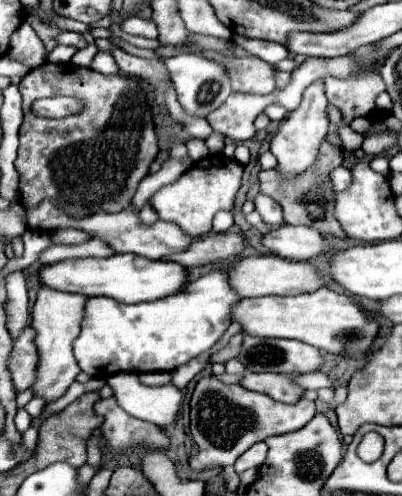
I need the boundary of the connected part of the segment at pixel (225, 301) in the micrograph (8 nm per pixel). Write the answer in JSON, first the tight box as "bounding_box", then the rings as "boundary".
{"bounding_box":[77,269,241,377],"boundary":[[[217,269],[187,283],[177,295],[147,303],[119,303],[111,297],[91,297],[85,305],[81,335],[77,337],[77,363],[91,377],[129,371],[175,371],[209,351],[231,325],[231,307],[241,297],[229,287],[227,271]]]}

